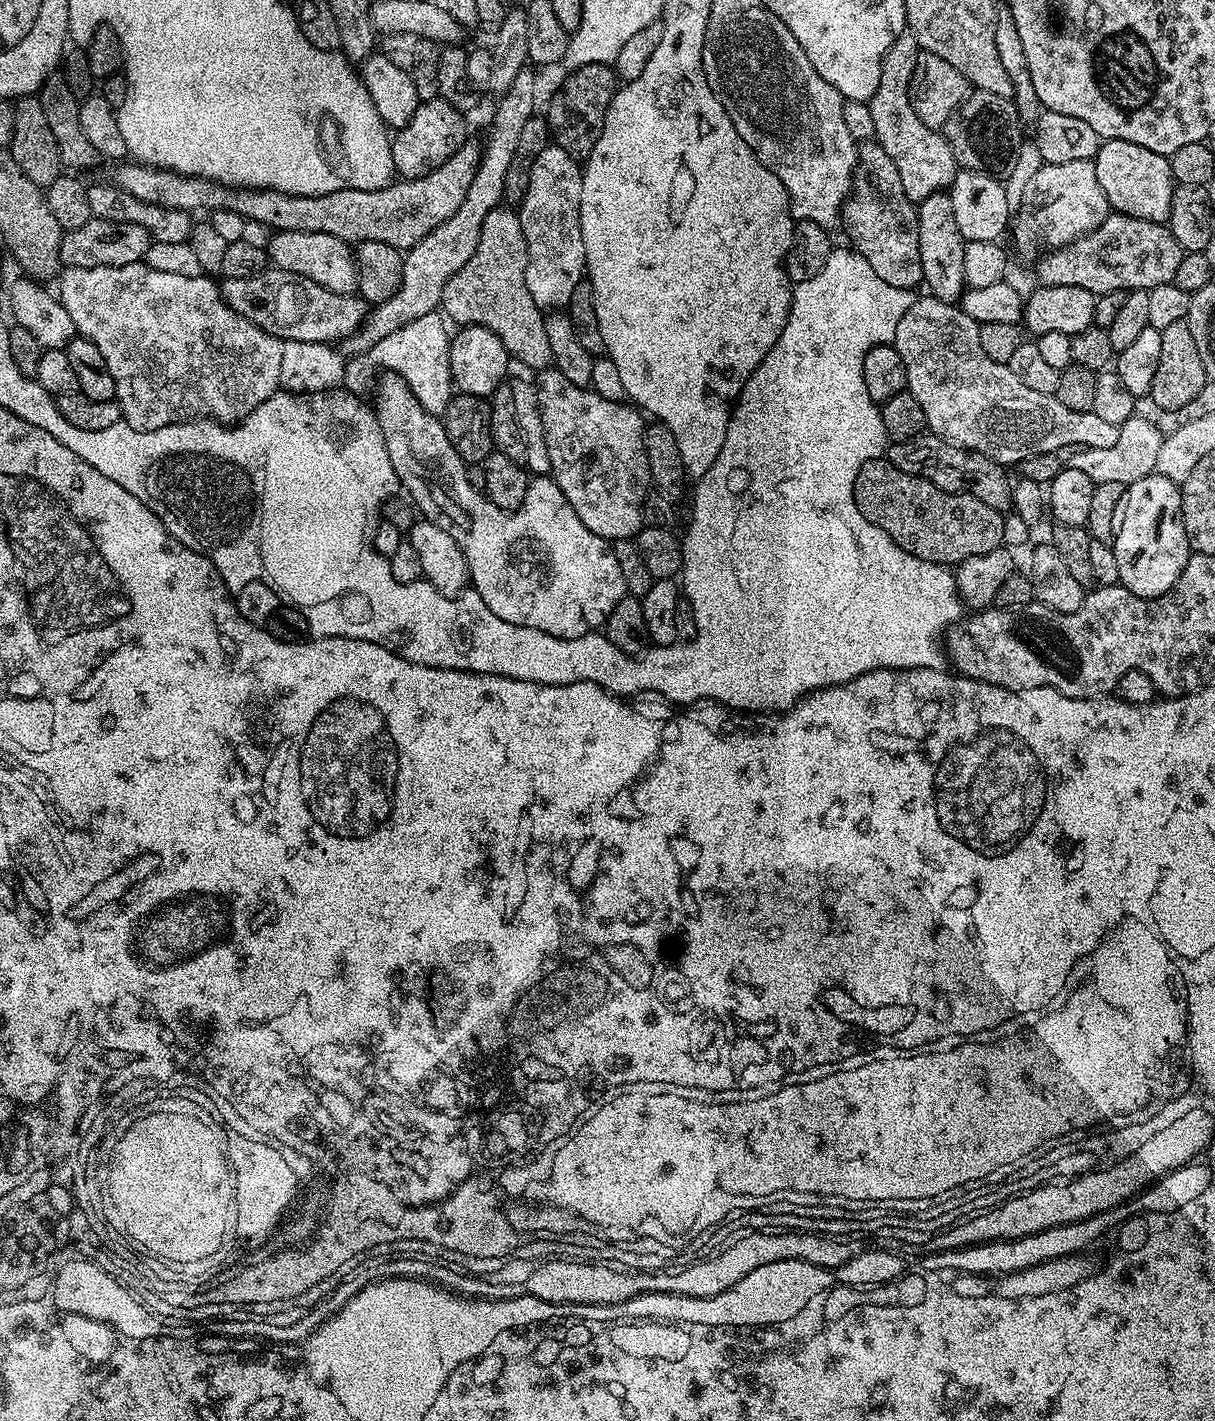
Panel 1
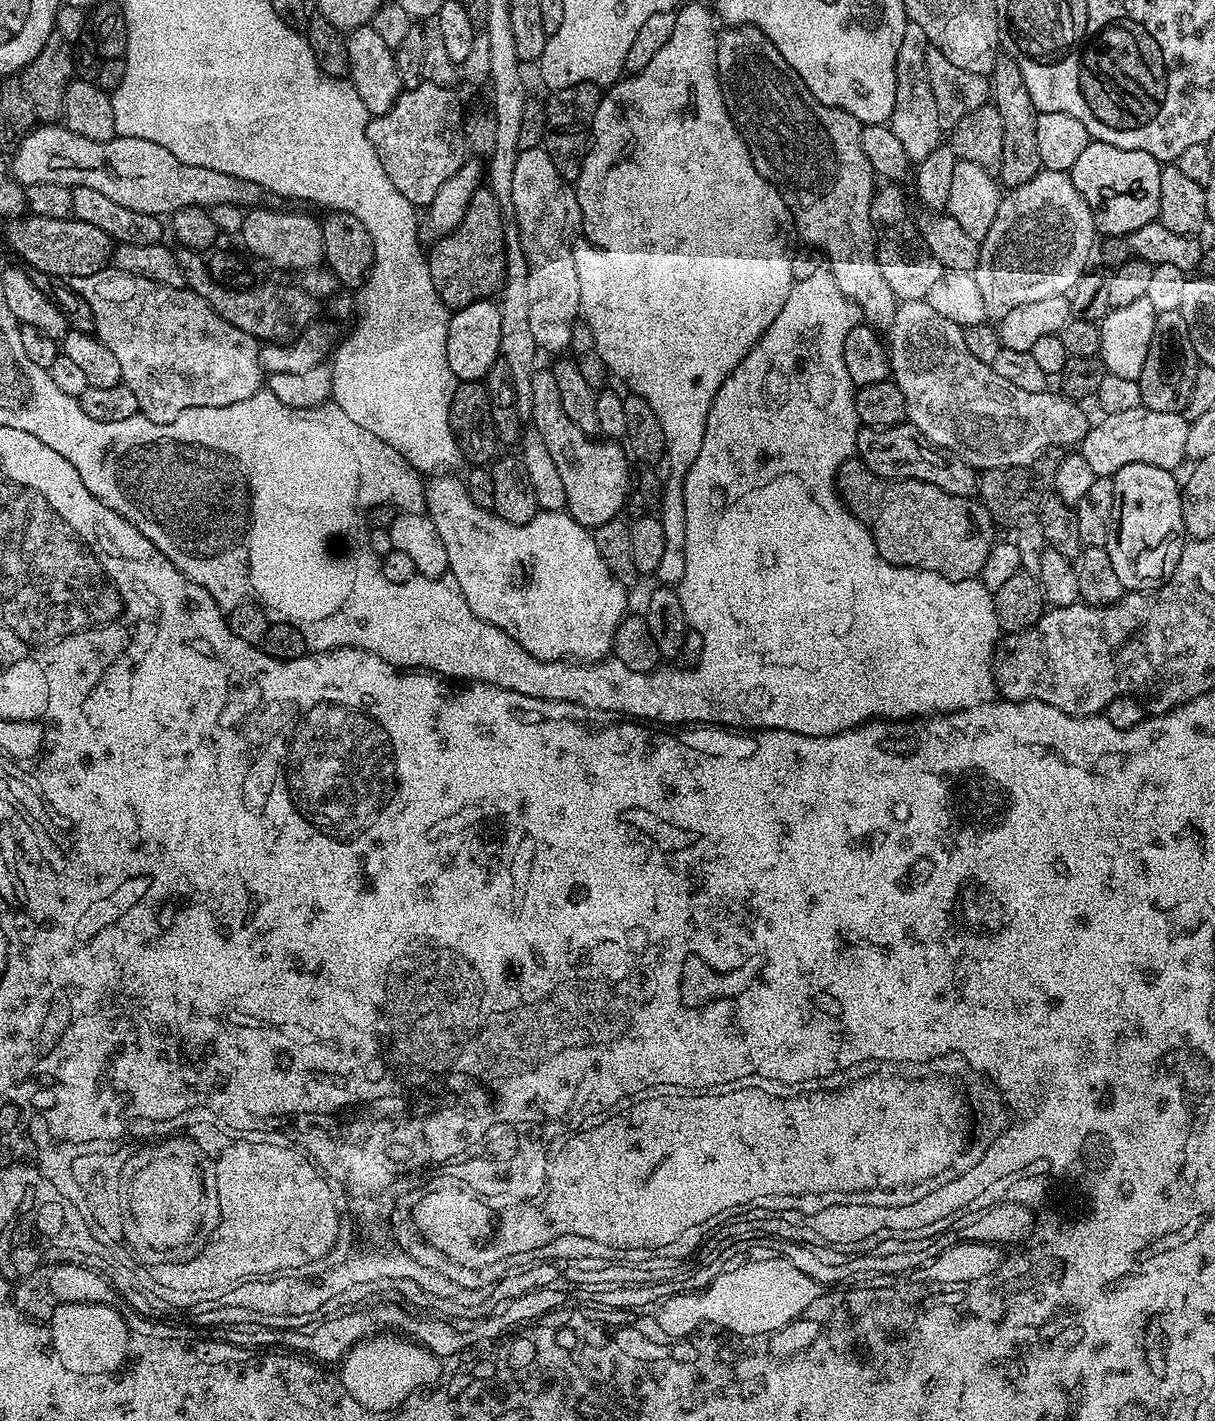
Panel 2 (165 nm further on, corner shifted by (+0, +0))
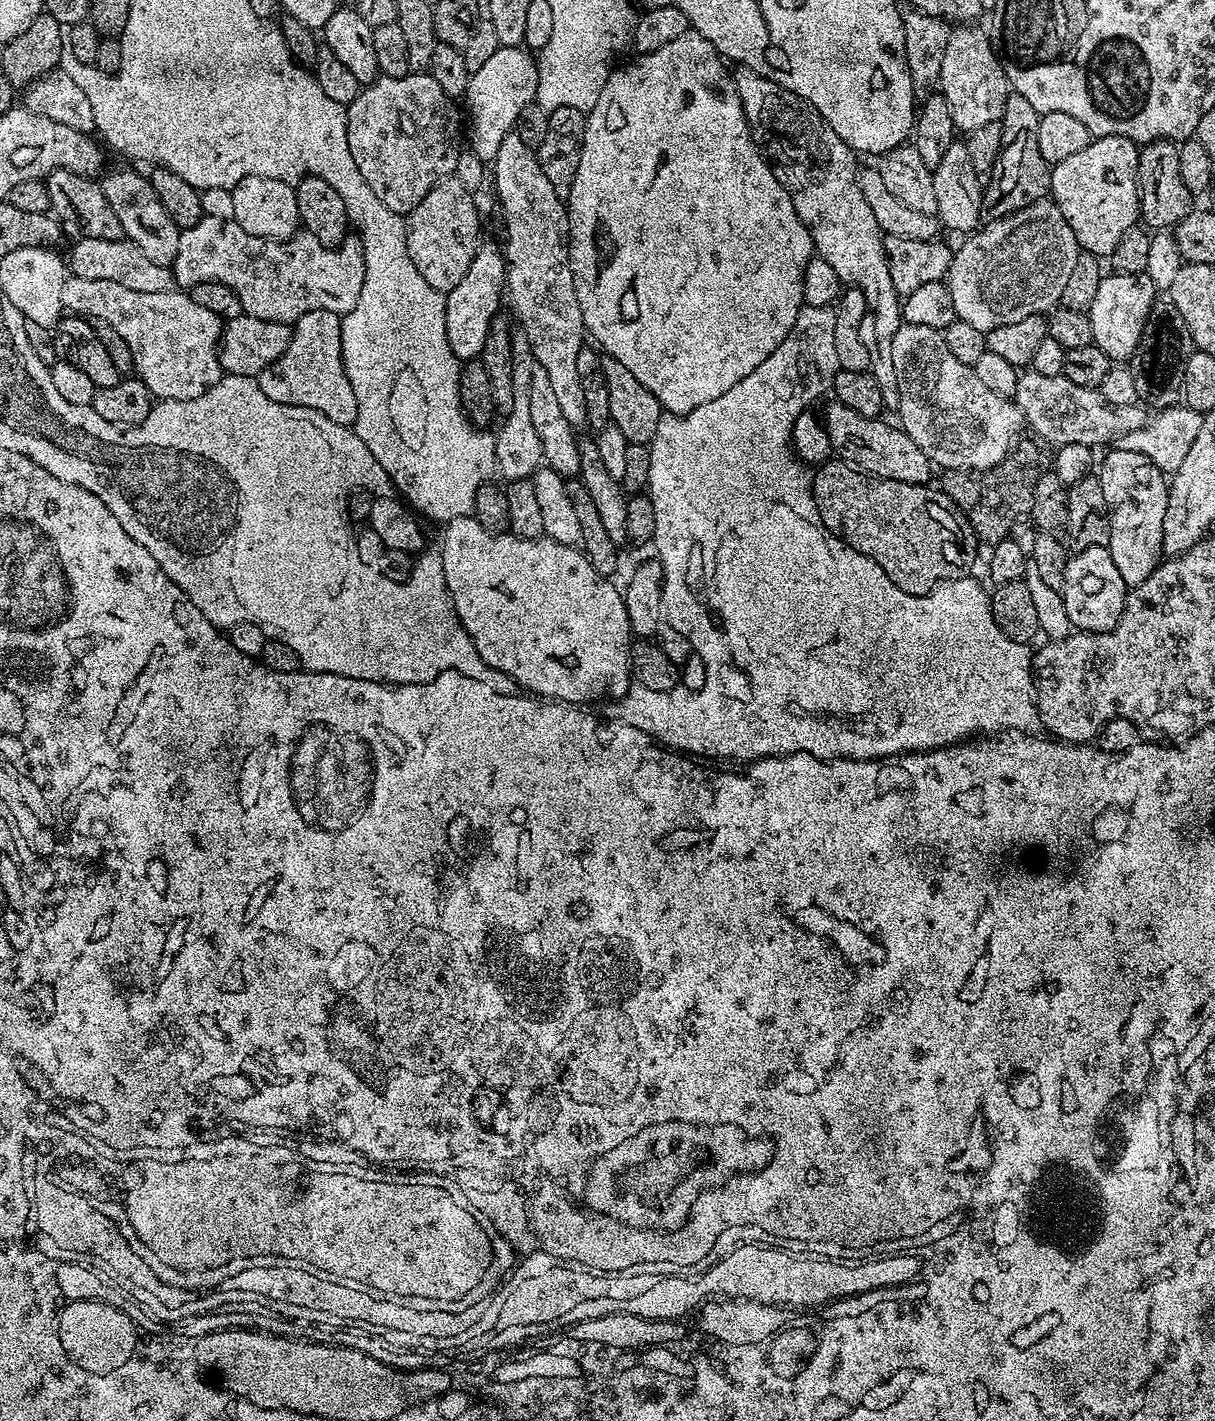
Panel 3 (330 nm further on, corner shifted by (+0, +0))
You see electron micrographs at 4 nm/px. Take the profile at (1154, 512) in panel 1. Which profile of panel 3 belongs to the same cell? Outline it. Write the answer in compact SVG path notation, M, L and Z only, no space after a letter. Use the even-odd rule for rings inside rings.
M1113 447L1112 452L1104 456L1104 461L1099 461L1098 475L1102 486L1102 495L1106 498L1108 507L1108 521L1110 522L1110 538L1106 547L1114 558L1114 566L1118 566L1118 574L1129 586L1146 582L1150 574L1162 563L1164 556L1164 523L1166 522L1166 502L1168 501L1169 481L1165 473L1161 472L1146 454L1134 454L1134 450L1122 450Z

